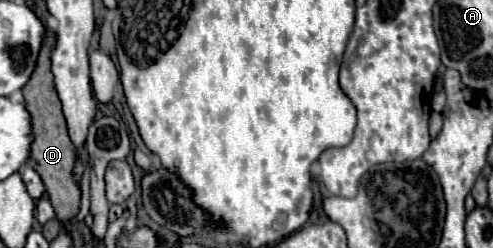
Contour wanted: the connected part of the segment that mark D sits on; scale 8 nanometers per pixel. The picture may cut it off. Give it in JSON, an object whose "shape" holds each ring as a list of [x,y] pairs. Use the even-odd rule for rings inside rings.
{"shape":[[[46,31],[46,41],[42,41],[42,53],[38,53],[38,65],[30,77],[30,81],[22,87],[26,109],[30,109],[30,123],[34,125],[34,141],[30,145],[30,167],[34,167],[46,187],[46,193],[50,197],[50,203],[54,205],[56,217],[60,221],[72,219],[78,213],[80,207],[80,189],[76,181],[72,179],[72,167],[74,167],[74,145],[66,131],[66,121],[60,109],[60,99],[54,89],[54,79],[50,71],[50,51],[54,47],[54,35]]]}

